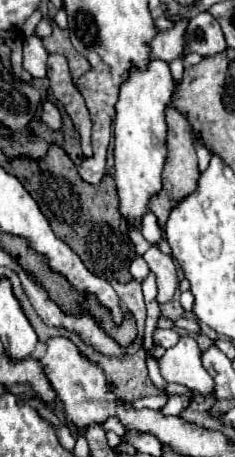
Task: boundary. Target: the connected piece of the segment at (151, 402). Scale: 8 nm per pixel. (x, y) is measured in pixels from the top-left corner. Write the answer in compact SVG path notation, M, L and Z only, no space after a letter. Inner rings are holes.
M159 394L159 396L153 396L153 398L137 398L137 400L131 400L131 402L123 402L123 400L117 400L121 406L135 406L135 410L141 410L141 408L161 408L165 402L167 402L167 396L165 394Z

